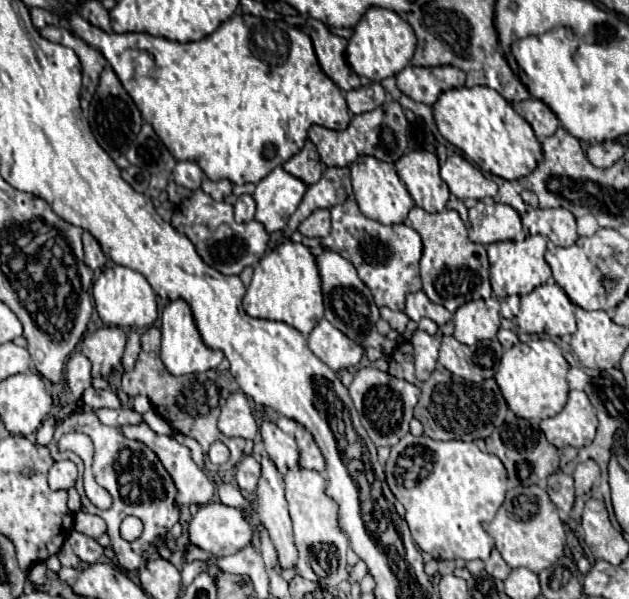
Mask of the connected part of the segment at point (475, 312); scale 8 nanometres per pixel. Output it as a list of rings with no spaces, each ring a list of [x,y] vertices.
[[[469,301],[463,303],[455,315],[455,333],[453,337],[465,345],[473,345],[481,339],[493,339],[499,329],[499,303],[497,301]]]

